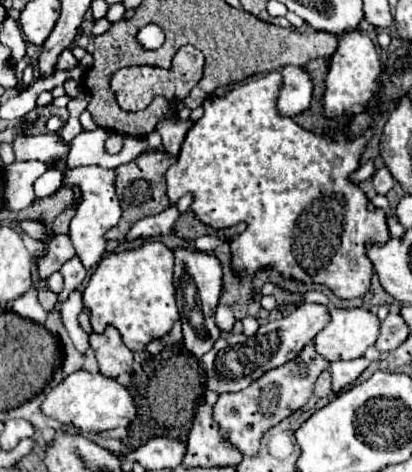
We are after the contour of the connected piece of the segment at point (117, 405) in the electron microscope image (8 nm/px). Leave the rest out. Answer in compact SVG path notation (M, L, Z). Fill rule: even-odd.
M87 370L73 372L61 384L53 386L47 392L41 410L61 424L73 424L81 432L105 432L119 426L129 426L137 416L137 406L125 386L121 386L115 378L103 376L101 372L91 374Z

